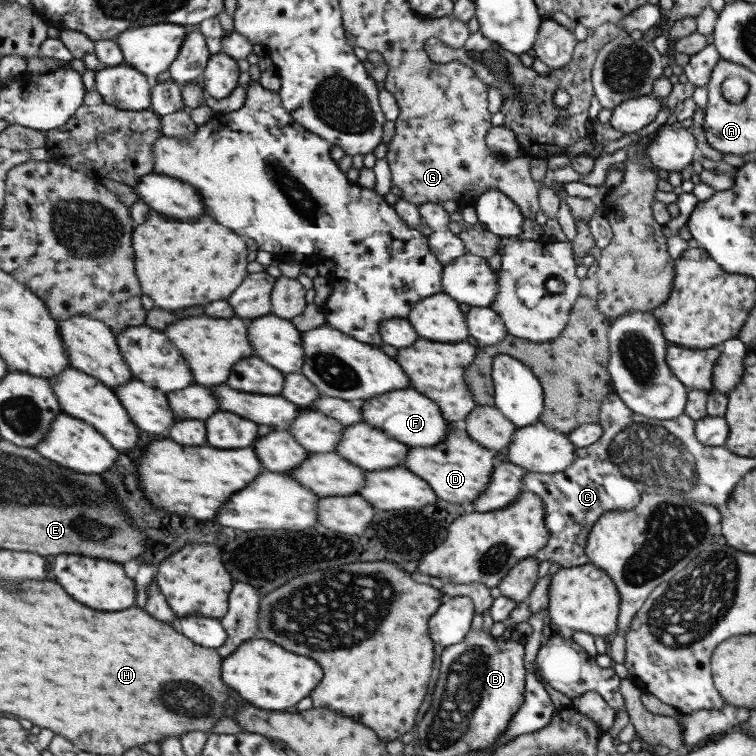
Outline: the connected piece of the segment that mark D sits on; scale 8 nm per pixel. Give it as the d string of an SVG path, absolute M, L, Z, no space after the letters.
M457 421L448 431L448 439L445 439L444 443L435 447L411 447L412 451L404 466L426 480L439 499L471 505L488 490L488 484L492 483L492 476L495 475L496 465L501 462L497 456L493 456L491 449L473 440L466 428L465 421Z

